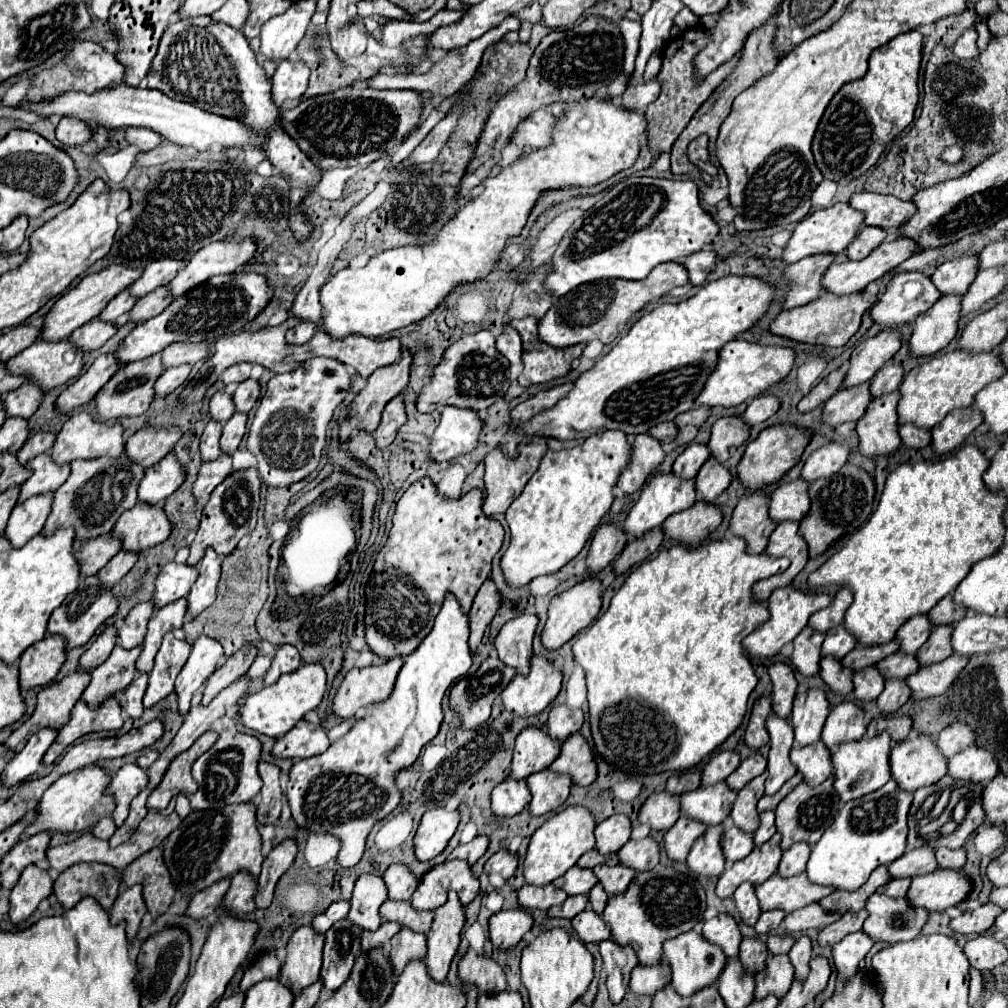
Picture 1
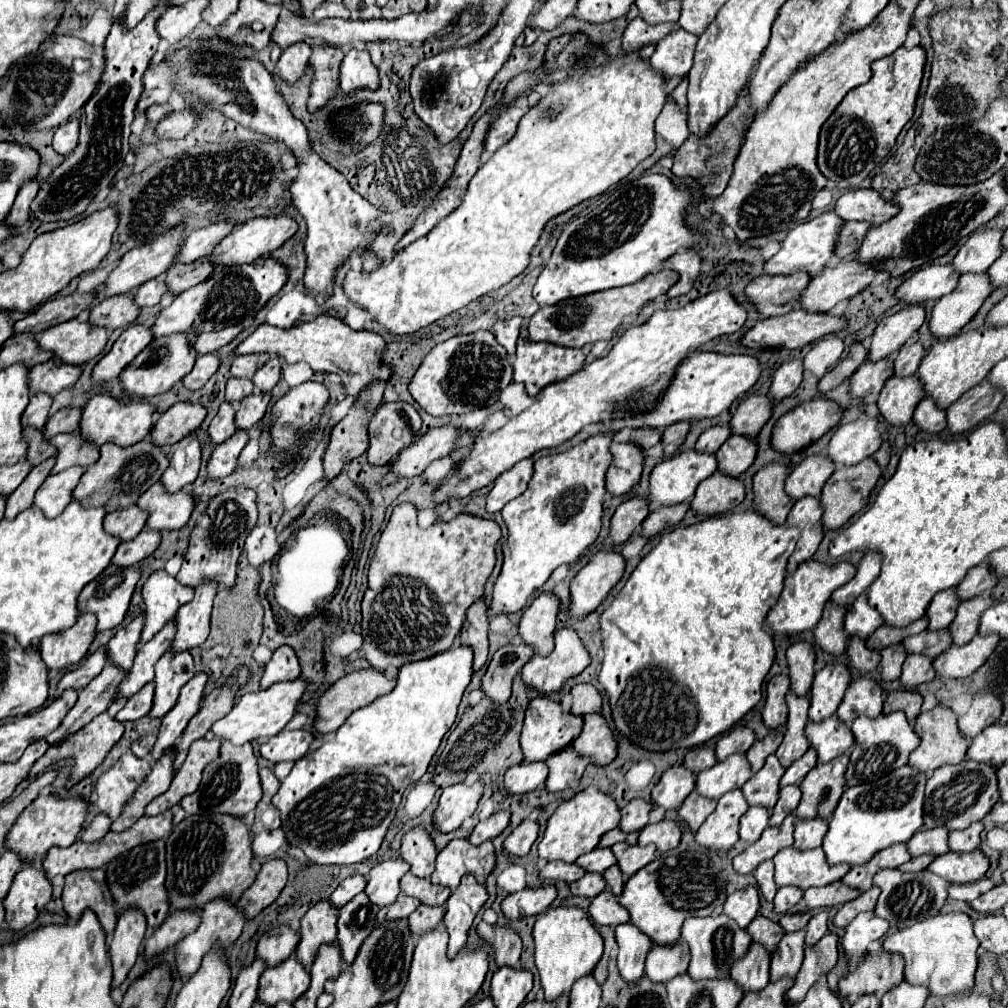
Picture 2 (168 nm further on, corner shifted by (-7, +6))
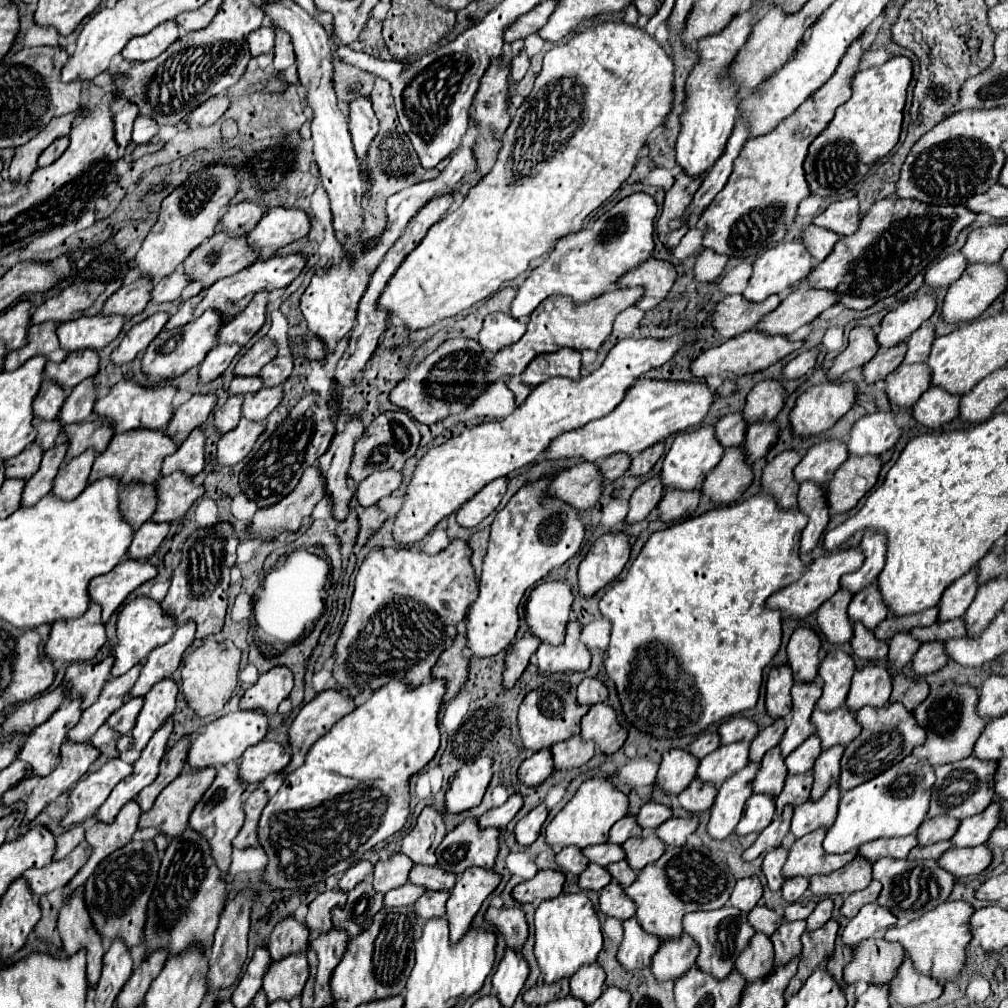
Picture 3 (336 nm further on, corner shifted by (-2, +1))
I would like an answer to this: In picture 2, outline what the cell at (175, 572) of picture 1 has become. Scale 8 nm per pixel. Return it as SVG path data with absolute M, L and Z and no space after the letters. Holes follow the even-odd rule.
M155 570L143 584L145 628L141 632L141 642L151 640L163 624L177 614L179 606L193 598L193 594L195 588L179 584L179 580L169 576L165 570Z

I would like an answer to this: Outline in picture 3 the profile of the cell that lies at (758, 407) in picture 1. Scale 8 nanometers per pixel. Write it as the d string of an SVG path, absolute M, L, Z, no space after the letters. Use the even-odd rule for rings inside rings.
M818 347L808 349L800 355L796 355L786 367L784 367L784 379L798 379L804 377L814 365L816 365L816 357L818 357Z

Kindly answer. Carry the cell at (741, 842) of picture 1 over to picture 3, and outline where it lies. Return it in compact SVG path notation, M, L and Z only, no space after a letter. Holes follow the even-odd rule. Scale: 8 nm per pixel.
M754 793L746 801L746 809L742 813L740 823L736 825L738 835L748 835L748 833L758 833L764 827L768 827L774 819L776 813L776 803L774 797L766 797L766 793Z

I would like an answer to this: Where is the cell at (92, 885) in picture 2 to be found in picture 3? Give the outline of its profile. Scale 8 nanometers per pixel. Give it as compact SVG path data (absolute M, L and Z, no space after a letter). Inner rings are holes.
M80 889L74 891L74 895L62 905L60 917L58 917L58 931L60 931L66 955L74 955L80 949L86 951L88 987L94 987L100 979L104 941L92 927Z

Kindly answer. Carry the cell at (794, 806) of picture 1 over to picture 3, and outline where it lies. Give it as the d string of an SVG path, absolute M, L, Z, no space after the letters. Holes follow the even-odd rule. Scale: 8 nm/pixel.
M834 745L834 749L826 749L820 753L814 765L814 785L810 799L820 799L826 793L826 789L838 781L842 753L844 753L842 745Z

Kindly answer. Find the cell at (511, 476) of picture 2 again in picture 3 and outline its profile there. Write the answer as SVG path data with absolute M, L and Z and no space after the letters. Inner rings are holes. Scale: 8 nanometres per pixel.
M494 479L492 483L488 483L482 491L478 491L470 501L466 501L466 505L458 511L456 521L460 527L476 527L478 523L482 523L500 503L502 495L506 493L506 479Z

